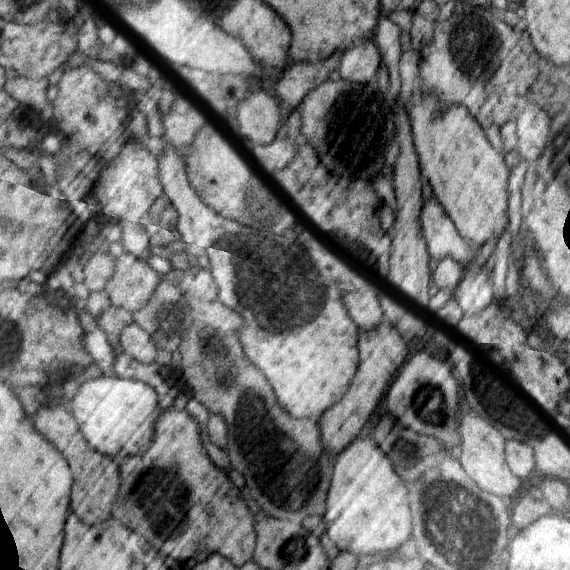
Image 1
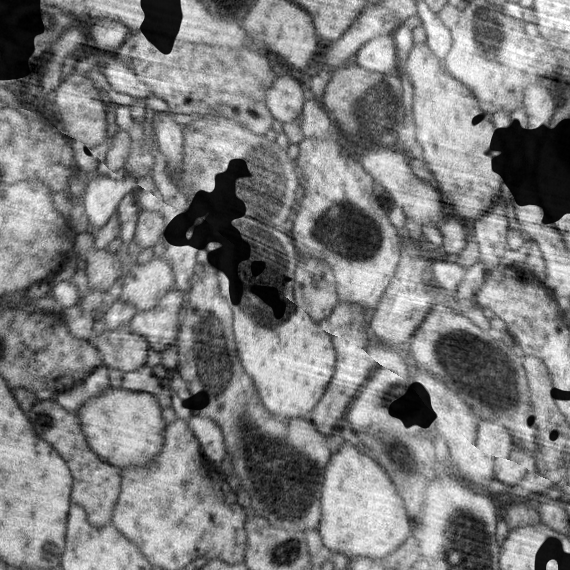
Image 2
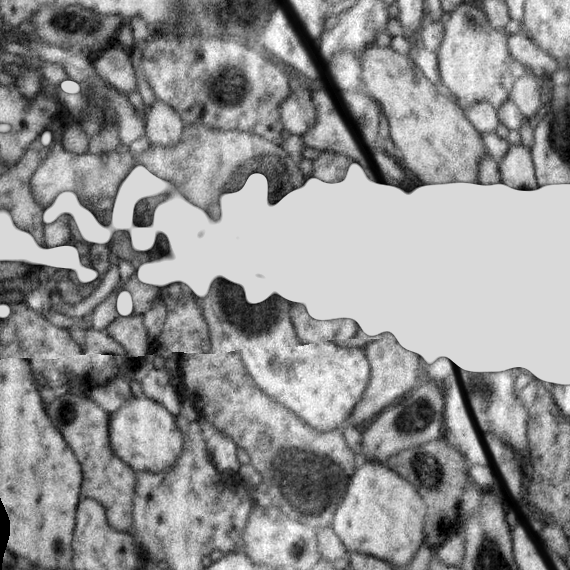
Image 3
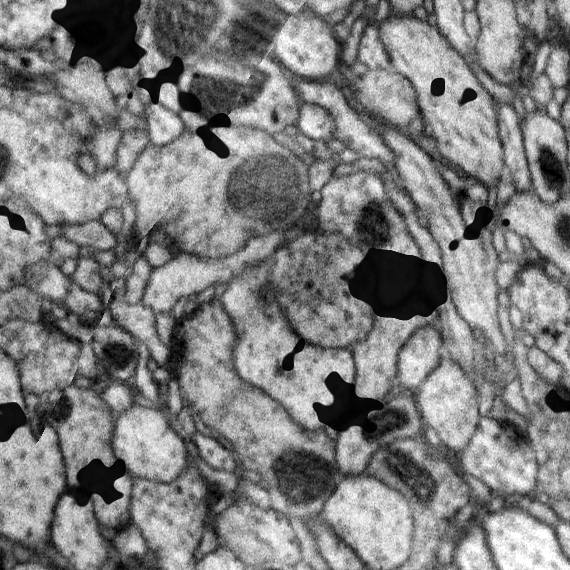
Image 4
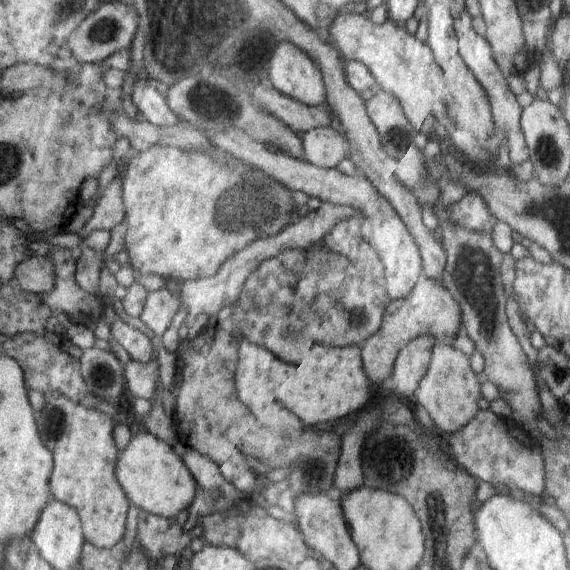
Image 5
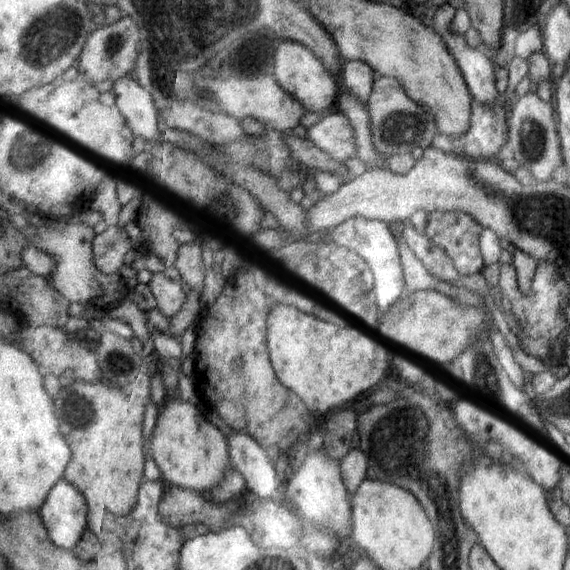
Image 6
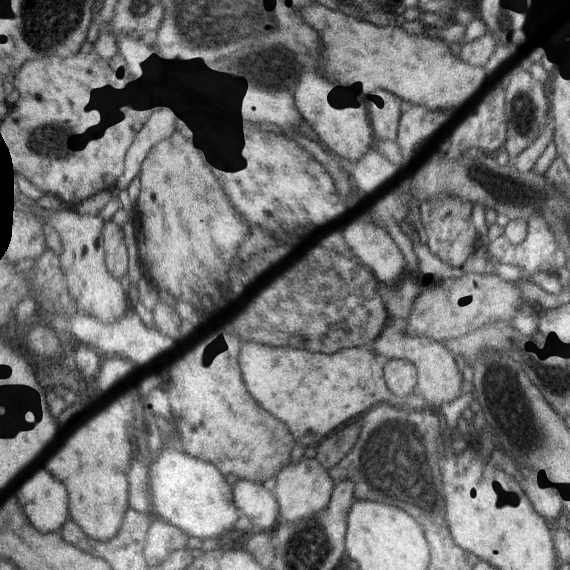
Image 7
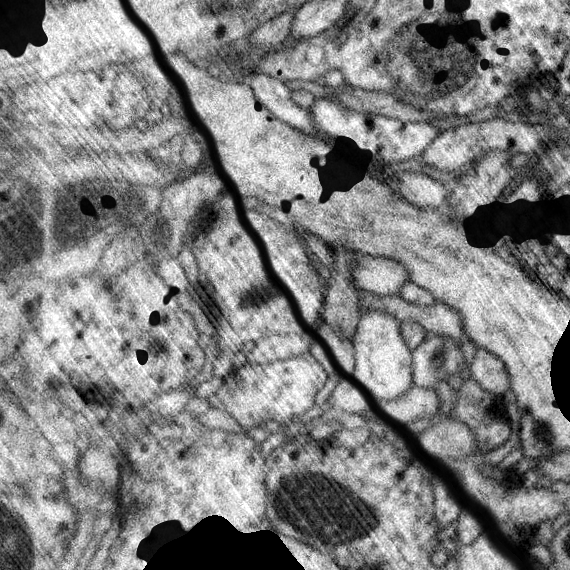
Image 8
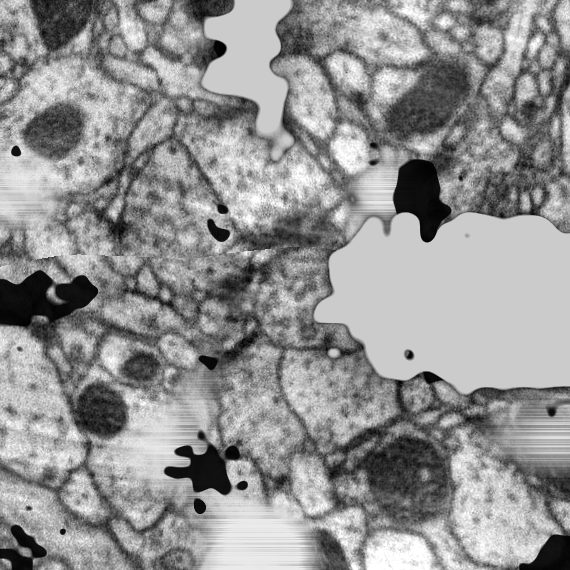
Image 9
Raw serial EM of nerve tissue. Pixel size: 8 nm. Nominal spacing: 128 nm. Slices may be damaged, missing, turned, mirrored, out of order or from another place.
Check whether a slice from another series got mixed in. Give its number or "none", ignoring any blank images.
8

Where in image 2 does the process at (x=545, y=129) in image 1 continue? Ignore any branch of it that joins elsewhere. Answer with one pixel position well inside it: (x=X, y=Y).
(x=539, y=103)

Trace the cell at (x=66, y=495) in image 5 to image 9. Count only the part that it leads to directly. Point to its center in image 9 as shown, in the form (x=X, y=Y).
(x=138, y=431)

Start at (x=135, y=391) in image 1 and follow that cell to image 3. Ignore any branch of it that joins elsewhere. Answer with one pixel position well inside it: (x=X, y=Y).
(x=145, y=434)

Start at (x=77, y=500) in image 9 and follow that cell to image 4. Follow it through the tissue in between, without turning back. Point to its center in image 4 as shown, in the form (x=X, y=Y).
(x=76, y=532)

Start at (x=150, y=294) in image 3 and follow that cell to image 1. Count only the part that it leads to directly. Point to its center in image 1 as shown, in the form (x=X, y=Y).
(x=136, y=281)

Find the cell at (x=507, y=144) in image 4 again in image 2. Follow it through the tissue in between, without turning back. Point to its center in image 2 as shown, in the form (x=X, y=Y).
(x=490, y=231)

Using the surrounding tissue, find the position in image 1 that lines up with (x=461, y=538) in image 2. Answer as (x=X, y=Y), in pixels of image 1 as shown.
(x=475, y=532)

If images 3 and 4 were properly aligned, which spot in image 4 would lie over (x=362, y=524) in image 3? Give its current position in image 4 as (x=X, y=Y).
(x=346, y=521)

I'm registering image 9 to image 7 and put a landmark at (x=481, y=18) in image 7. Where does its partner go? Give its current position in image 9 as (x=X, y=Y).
(x=457, y=4)

